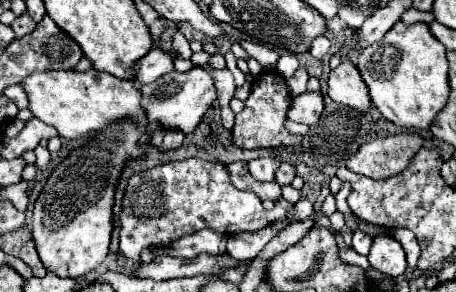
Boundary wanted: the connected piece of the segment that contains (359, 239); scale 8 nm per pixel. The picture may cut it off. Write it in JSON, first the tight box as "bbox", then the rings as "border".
{"bbox":[351,231,373,255],"border":[[[355,231],[355,233],[353,233],[353,243],[351,243],[351,247],[353,247],[359,255],[369,255],[371,243],[373,243],[371,235],[367,235],[367,233],[363,233],[363,231]]]}

